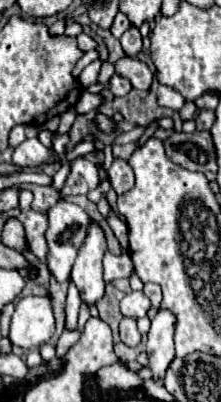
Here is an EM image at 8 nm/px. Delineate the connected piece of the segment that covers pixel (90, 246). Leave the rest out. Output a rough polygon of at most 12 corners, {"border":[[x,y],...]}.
{"border":[[92,219],[72,269],[80,297],[92,305],[104,295],[106,237]]}

